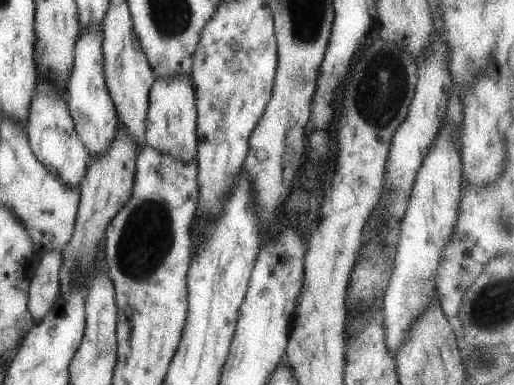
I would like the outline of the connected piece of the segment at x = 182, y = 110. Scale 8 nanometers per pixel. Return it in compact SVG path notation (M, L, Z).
M187 74L156 78L148 93L148 110L145 118L145 144L184 163L197 157L195 92Z

